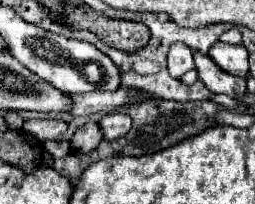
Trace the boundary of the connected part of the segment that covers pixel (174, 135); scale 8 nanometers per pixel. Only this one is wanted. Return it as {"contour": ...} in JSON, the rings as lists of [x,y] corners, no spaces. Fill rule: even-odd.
{"contour":[[[150,98],[144,104],[138,104],[134,108],[128,108],[124,112],[130,114],[132,118],[132,128],[126,136],[114,140],[114,142],[102,142],[94,152],[86,154],[84,158],[68,154],[66,158],[54,160],[56,172],[64,174],[70,182],[76,182],[78,176],[96,160],[104,160],[110,156],[144,156],[144,154],[154,154],[160,150],[166,150],[178,142],[184,142],[186,138],[198,136],[208,128],[218,126],[220,122],[216,120],[216,114],[222,110],[220,104],[212,100],[202,100],[202,102],[178,102],[178,100],[164,100],[164,98]]]}

